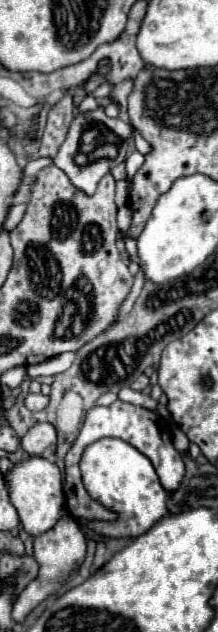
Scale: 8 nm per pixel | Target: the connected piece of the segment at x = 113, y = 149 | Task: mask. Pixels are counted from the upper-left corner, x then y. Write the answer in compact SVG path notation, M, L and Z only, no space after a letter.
M99 106L93 112L77 112L65 136L65 142L55 156L55 166L59 166L69 176L75 188L83 190L85 194L93 194L97 182L105 176L105 172L109 172L113 166L125 160L127 138L131 134L133 134L133 126L125 124L119 118L105 116L103 106Z

